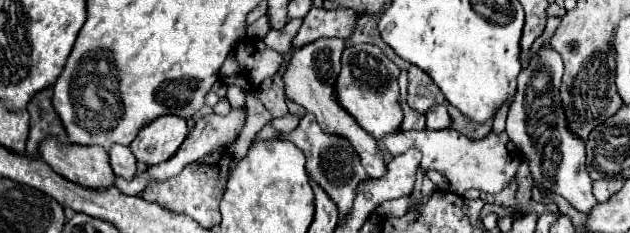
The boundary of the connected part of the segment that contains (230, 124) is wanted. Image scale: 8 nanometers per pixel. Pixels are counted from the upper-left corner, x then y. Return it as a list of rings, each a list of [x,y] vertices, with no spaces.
[[[231,109],[231,113],[229,113],[227,117],[221,117],[221,115],[215,115],[215,113],[201,117],[201,119],[195,123],[195,127],[189,131],[189,135],[185,137],[185,141],[183,141],[183,145],[179,147],[179,151],[175,153],[175,157],[171,157],[171,159],[165,161],[163,165],[155,165],[155,167],[147,169],[143,175],[135,177],[135,181],[123,181],[121,177],[117,177],[115,187],[119,187],[119,191],[121,191],[121,193],[127,193],[127,195],[139,195],[141,189],[143,189],[143,185],[147,185],[147,179],[163,181],[163,179],[175,177],[177,173],[181,173],[181,169],[183,169],[185,165],[195,163],[197,159],[201,159],[201,157],[205,157],[207,153],[211,153],[211,149],[217,149],[219,145],[225,145],[227,141],[233,141],[233,139],[239,135],[239,131],[243,129],[245,117],[247,117],[247,111],[243,111],[243,109],[241,109],[241,111],[239,111],[239,109]]]

